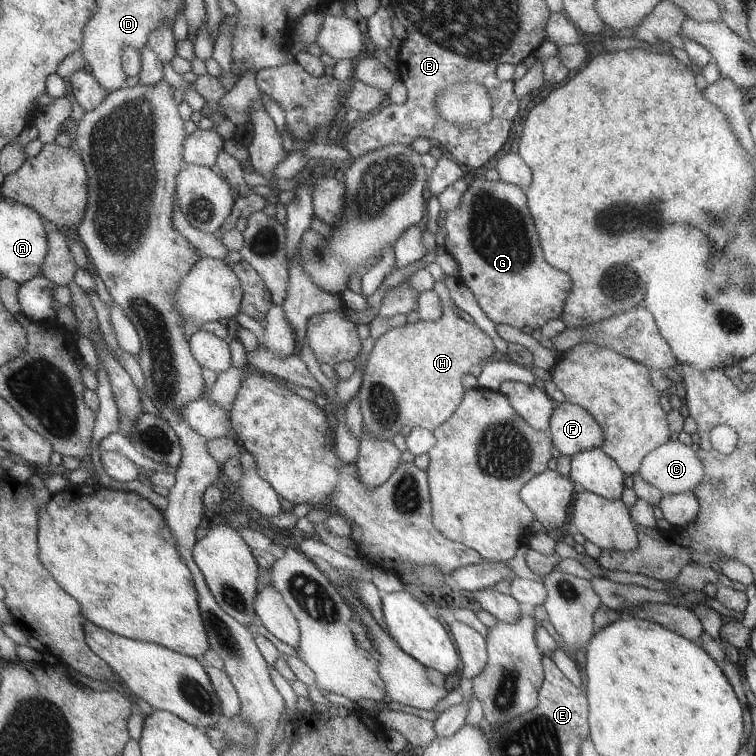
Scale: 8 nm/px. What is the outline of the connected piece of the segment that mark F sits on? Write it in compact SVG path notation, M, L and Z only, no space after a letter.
M568 401L556 404L548 432L553 446L561 455L568 456L600 447L606 437L603 427L583 406Z

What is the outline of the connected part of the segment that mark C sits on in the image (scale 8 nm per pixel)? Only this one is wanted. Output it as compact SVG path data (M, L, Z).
M680 441L667 442L651 450L643 458L642 468L638 473L642 476L644 482L656 486L663 494L693 491L703 481L705 473L703 461L698 460L698 457L690 446L680 444Z

